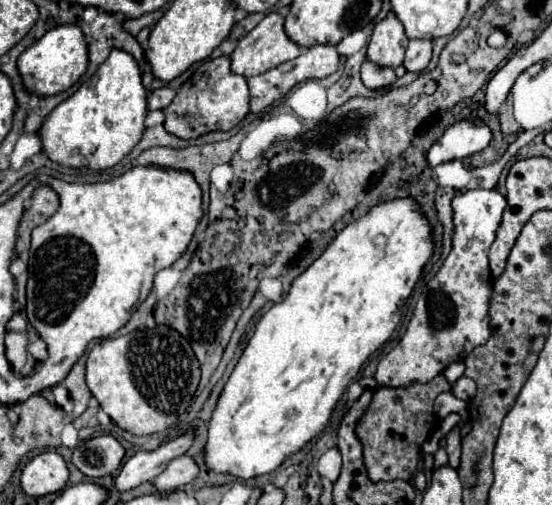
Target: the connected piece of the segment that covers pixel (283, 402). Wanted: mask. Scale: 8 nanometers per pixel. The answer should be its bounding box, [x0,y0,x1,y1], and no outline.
[204,197,434,479]

